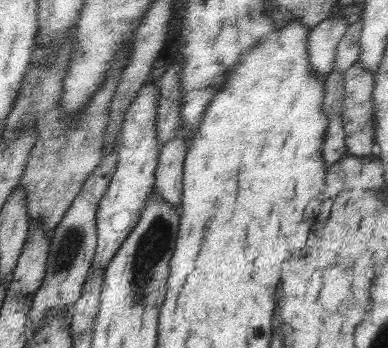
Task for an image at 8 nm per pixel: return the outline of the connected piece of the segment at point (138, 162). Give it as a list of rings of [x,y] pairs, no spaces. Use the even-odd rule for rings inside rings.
[[[146,82],[138,91],[137,96],[127,108],[122,122],[118,142],[118,164],[112,176],[107,194],[100,202],[96,213],[96,224],[99,227],[99,246],[93,269],[107,268],[112,258],[120,251],[125,240],[131,234],[136,224],[141,220],[141,212],[145,210],[146,200],[154,193],[156,187],[156,168],[160,158],[161,140],[158,136],[158,100],[161,99],[160,86]]]

